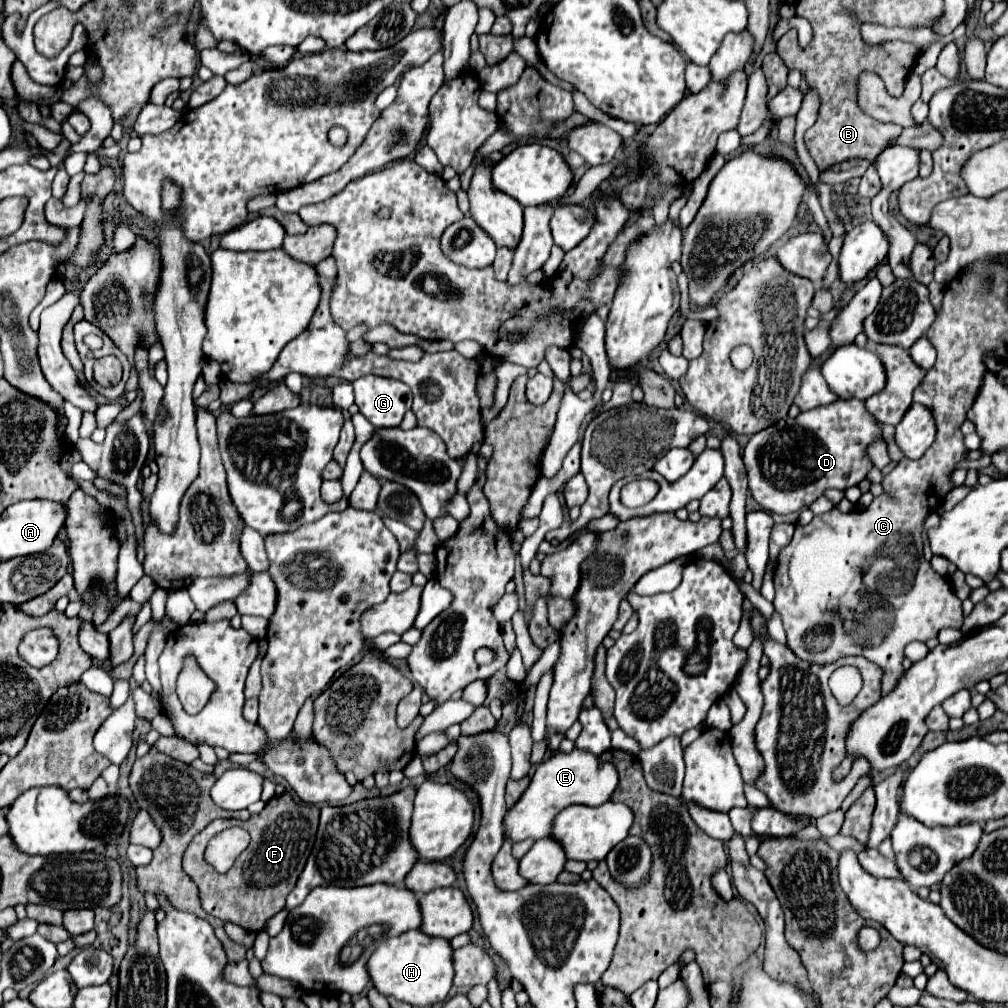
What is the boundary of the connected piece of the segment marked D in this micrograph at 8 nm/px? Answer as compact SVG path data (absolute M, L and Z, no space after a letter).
M837 401L833 405L817 407L799 413L795 419L785 417L769 429L755 433L743 451L743 461L749 477L749 491L753 499L767 511L777 515L789 515L809 507L825 489L841 489L857 485L871 469L871 461L865 457L865 445L879 433L873 417L865 415L863 401Z

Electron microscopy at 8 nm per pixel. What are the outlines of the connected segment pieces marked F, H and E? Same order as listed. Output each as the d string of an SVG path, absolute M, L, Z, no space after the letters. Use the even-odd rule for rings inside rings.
M289 793L277 795L271 801L267 801L265 809L257 815L251 815L247 821L241 819L215 819L209 823L189 845L183 867L189 873L189 877L199 887L201 907L221 921L233 921L241 925L247 931L263 931L265 923L277 915L285 907L285 897L293 891L305 861L311 853L315 833L319 823L319 809L313 805L297 803ZM229 827L243 827L251 835L249 847L237 857L233 867L221 875L211 865L203 861L205 845L211 837L217 833L229 829Z
M421 929L407 931L379 945L369 959L367 969L381 995L393 995L395 999L411 1005L439 1003L445 1001L453 987L453 947L447 939L429 937Z
M573 749L571 753L557 751L549 759L541 761L533 773L533 779L523 793L521 801L513 805L513 809L505 815L505 835L509 835L513 841L523 841L527 837L543 839L551 835L555 817L569 805L581 803L581 805L603 805L611 799L613 791L619 785L619 773L611 761L599 761L597 755L585 749Z

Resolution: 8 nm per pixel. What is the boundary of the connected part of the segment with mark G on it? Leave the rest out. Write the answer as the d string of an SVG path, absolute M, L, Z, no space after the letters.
M363 375L353 381L355 387L355 403L359 411L375 425L375 427L399 427L403 415L411 409L411 389L395 379L385 379L377 375Z

